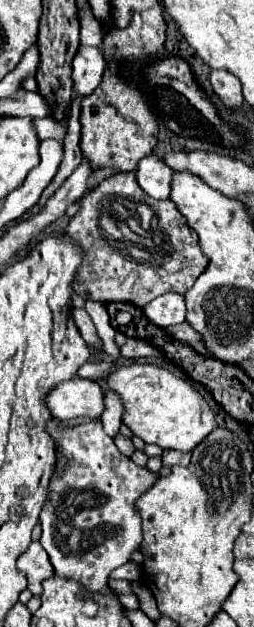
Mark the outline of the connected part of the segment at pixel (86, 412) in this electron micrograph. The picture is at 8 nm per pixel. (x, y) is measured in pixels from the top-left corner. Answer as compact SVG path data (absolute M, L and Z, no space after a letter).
M76 376L70 382L64 382L58 392L50 394L46 404L58 420L84 416L98 420L104 412L104 390L98 382Z

